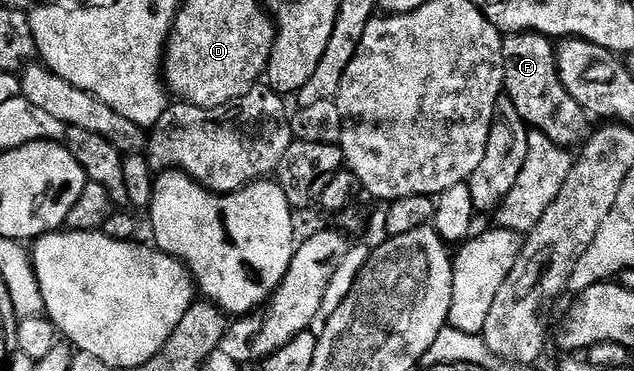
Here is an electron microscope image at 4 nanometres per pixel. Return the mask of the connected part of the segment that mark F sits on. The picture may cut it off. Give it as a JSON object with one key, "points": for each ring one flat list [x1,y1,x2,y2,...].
{"points":[[534,31,508,34,503,40,503,89,513,101,517,113,521,113,528,128,545,133,545,137,549,137,549,141,553,141,559,147,571,149,574,148,574,143,582,144,588,138,589,115,581,105,577,105,577,101,573,101,573,97,569,97,569,89,565,89,555,64,556,50,556,44,548,36,537,35]]}

